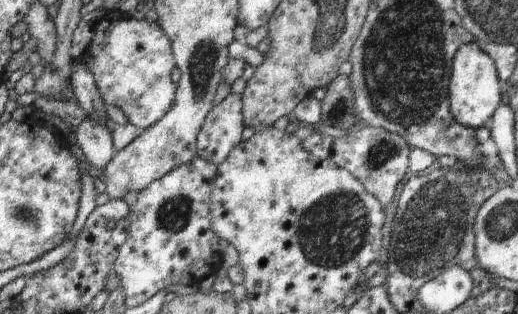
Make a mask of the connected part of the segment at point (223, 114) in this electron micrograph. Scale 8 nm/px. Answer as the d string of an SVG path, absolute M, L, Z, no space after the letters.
M230 92L206 116L197 135L196 155L214 165L224 163L228 153L242 141L244 128L241 94Z

